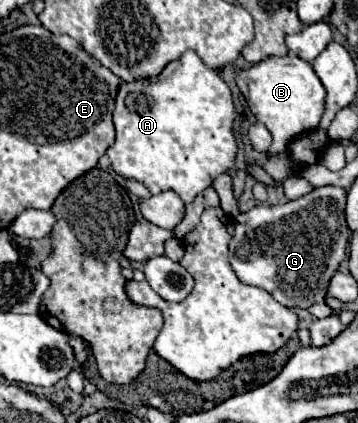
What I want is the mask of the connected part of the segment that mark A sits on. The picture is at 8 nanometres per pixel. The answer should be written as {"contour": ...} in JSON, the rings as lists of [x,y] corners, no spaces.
{"contour":[[[186,52],[180,60],[170,62],[158,78],[124,82],[116,96],[114,126],[116,140],[108,148],[112,168],[124,176],[142,182],[152,194],[174,190],[184,204],[194,202],[194,198],[206,190],[214,178],[234,166],[236,160],[236,140],[232,134],[234,104],[230,88],[224,84],[220,72],[208,68],[196,52]]]}

